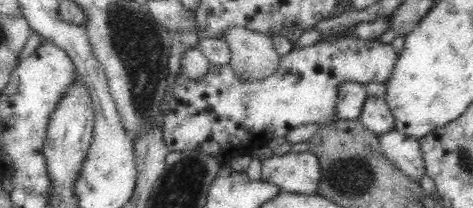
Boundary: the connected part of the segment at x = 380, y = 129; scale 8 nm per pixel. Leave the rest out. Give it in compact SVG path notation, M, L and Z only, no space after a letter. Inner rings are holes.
M367 93L359 120L377 135L384 134L385 131L394 127L394 118L384 96Z

